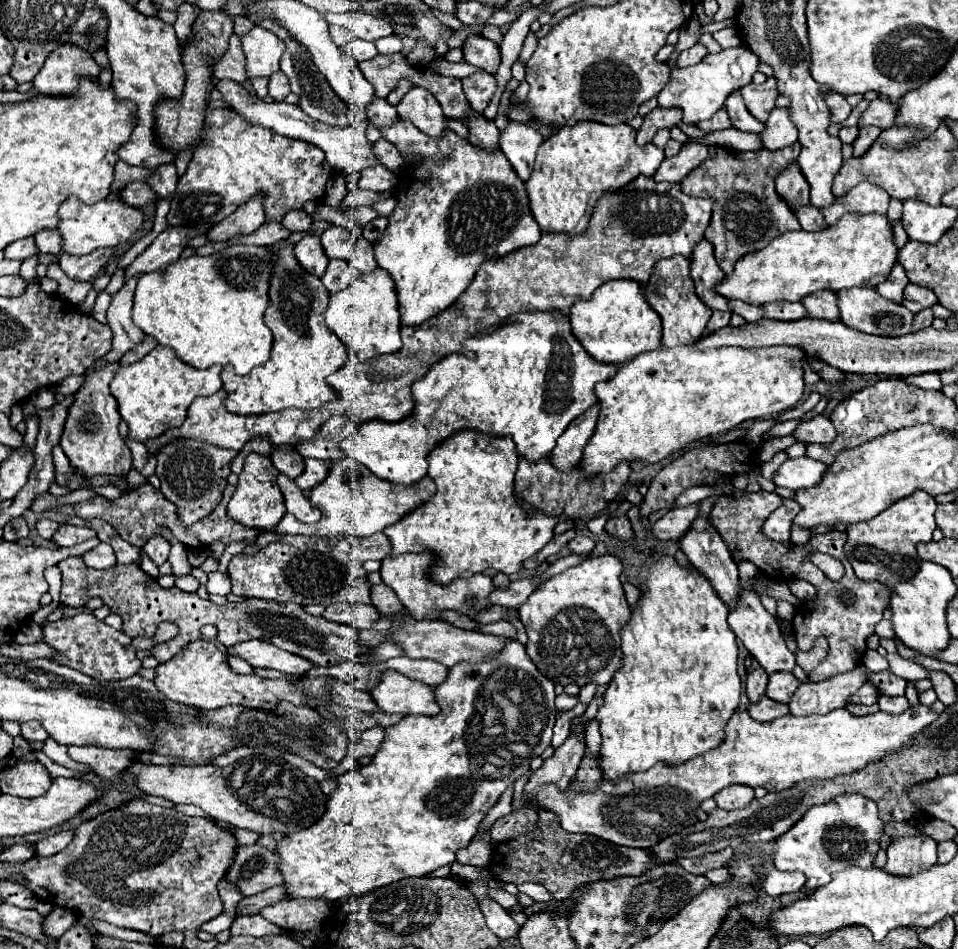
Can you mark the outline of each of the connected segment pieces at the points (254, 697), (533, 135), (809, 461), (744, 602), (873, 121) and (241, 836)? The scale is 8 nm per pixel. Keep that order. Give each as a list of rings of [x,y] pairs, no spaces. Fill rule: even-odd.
[[[203,638],[187,644],[181,652],[177,652],[177,656],[173,656],[173,660],[159,664],[155,668],[153,684],[169,700],[183,702],[189,706],[199,706],[205,710],[215,710],[225,704],[243,704],[245,708],[259,708],[259,706],[275,708],[279,700],[289,700],[297,706],[307,704],[301,692],[297,690],[297,686],[289,684],[287,680],[263,680],[257,674],[249,674],[249,676],[233,674],[225,654],[213,642]]]
[[[509,120],[507,128],[501,132],[499,148],[511,162],[513,170],[521,180],[527,180],[533,170],[537,148],[541,146],[543,136],[529,124]]]
[[[801,456],[801,458],[787,458],[773,476],[775,486],[785,486],[791,490],[811,488],[817,486],[827,466],[819,460]]]
[[[741,588],[739,592],[739,600],[737,604],[729,610],[729,628],[733,630],[733,634],[745,644],[745,648],[749,650],[749,654],[763,666],[763,670],[767,674],[773,674],[773,672],[781,672],[781,670],[793,670],[795,668],[795,656],[793,652],[789,652],[789,648],[785,646],[785,640],[783,640],[783,634],[779,630],[779,624],[777,624],[777,618],[771,616],[763,604],[761,604],[761,598],[755,590],[747,590],[747,588]]]
[[[877,98],[859,116],[859,128],[865,128],[865,126],[877,126],[881,130],[891,128],[893,126],[893,118],[895,118],[895,110],[897,110],[895,104]]]
[[[224,825],[224,827],[229,828],[235,836],[237,836],[237,841],[240,846],[255,844],[259,839],[259,835],[255,832],[245,829],[238,829],[229,825]]]

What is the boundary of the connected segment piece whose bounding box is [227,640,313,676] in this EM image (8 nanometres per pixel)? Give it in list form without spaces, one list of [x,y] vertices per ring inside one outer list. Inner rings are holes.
[[[247,640],[235,646],[227,648],[227,656],[239,656],[245,662],[249,662],[253,668],[273,668],[285,674],[299,676],[313,668],[313,662],[293,656],[291,652],[285,652],[271,642],[261,642],[261,640]]]

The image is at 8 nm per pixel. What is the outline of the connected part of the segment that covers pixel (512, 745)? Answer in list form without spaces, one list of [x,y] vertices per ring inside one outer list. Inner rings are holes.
[[[509,638],[505,642],[503,650],[499,654],[495,654],[491,660],[475,662],[475,664],[459,662],[453,668],[449,668],[449,674],[447,674],[445,682],[435,686],[435,700],[441,708],[441,712],[437,716],[403,716],[403,720],[399,724],[385,728],[383,742],[381,742],[377,754],[373,756],[371,764],[361,766],[357,770],[351,770],[351,772],[337,778],[337,788],[327,798],[325,816],[321,816],[321,820],[317,824],[313,824],[309,828],[303,828],[301,832],[291,832],[289,836],[283,836],[277,842],[277,850],[275,850],[275,854],[279,854],[277,870],[283,874],[283,886],[285,886],[285,892],[289,894],[289,898],[319,898],[319,900],[325,900],[325,902],[341,902],[341,900],[351,898],[351,896],[369,894],[369,892],[381,888],[381,886],[387,886],[391,882],[397,882],[397,880],[409,878],[409,876],[427,876],[427,874],[431,874],[433,870],[437,870],[445,864],[453,864],[455,862],[455,852],[459,848],[465,848],[473,840],[473,836],[477,834],[479,822],[485,818],[489,808],[493,808],[493,804],[499,800],[499,796],[505,792],[505,788],[513,786],[513,782],[519,776],[529,772],[531,760],[541,756],[543,750],[551,742],[555,716],[557,716],[557,710],[555,710],[555,704],[553,704],[555,702],[553,682],[549,682],[545,676],[541,676],[541,672],[535,668],[535,664],[525,654],[525,646],[517,638]],[[503,708],[521,708],[521,722],[525,722],[523,730],[521,728],[511,730],[503,722]]]

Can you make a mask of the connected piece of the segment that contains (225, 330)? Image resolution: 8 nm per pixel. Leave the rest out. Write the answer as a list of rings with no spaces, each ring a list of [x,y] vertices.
[[[229,246],[217,254],[211,256],[191,256],[191,258],[179,258],[177,262],[169,264],[165,268],[165,272],[153,272],[153,274],[141,274],[139,282],[137,282],[137,290],[135,290],[135,306],[133,306],[133,322],[149,336],[153,336],[159,344],[163,346],[171,346],[177,356],[181,360],[185,360],[189,366],[193,368],[209,368],[213,364],[231,364],[235,366],[237,374],[249,374],[255,366],[261,366],[269,360],[269,352],[271,352],[271,344],[273,344],[273,336],[271,330],[265,326],[263,322],[263,312],[269,304],[267,298],[267,288],[269,288],[269,280],[271,280],[271,258],[273,252],[267,246]]]

